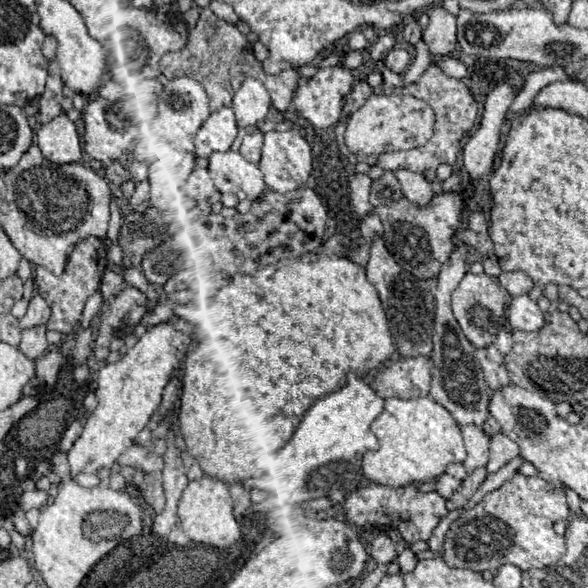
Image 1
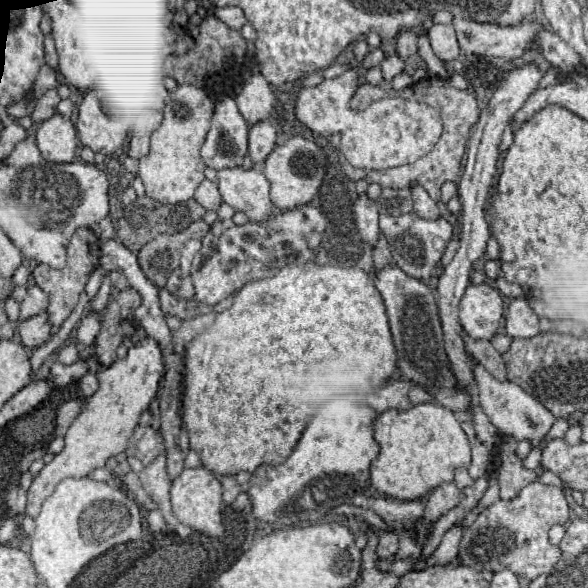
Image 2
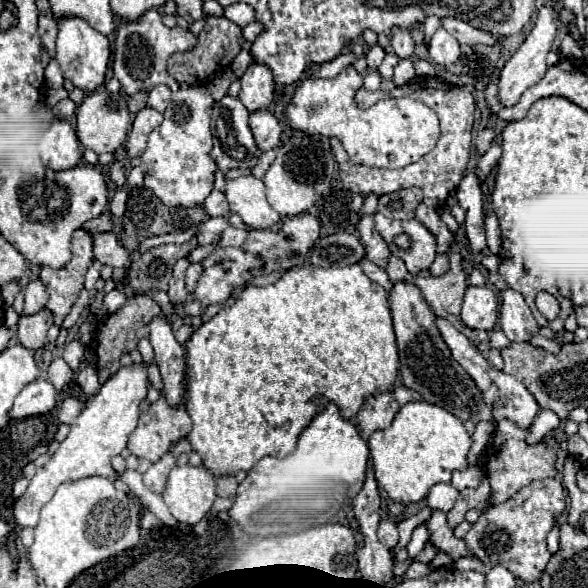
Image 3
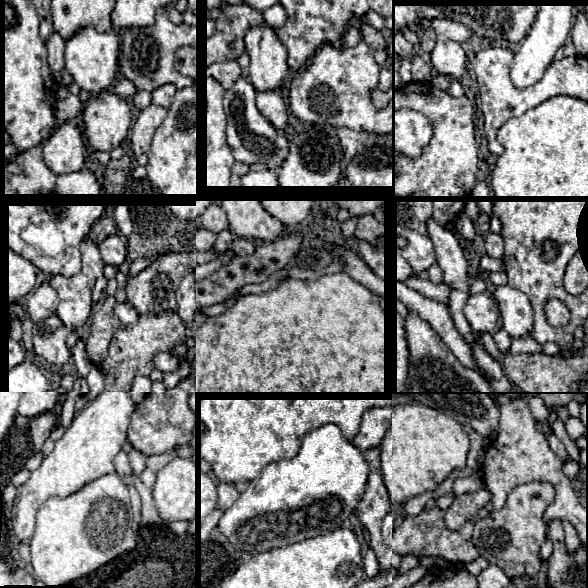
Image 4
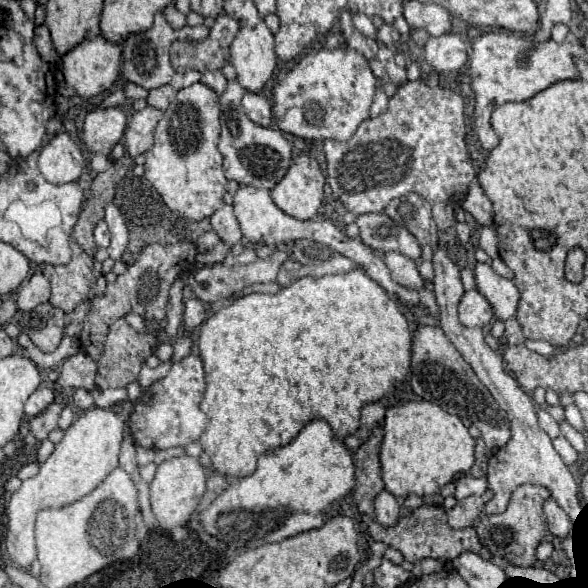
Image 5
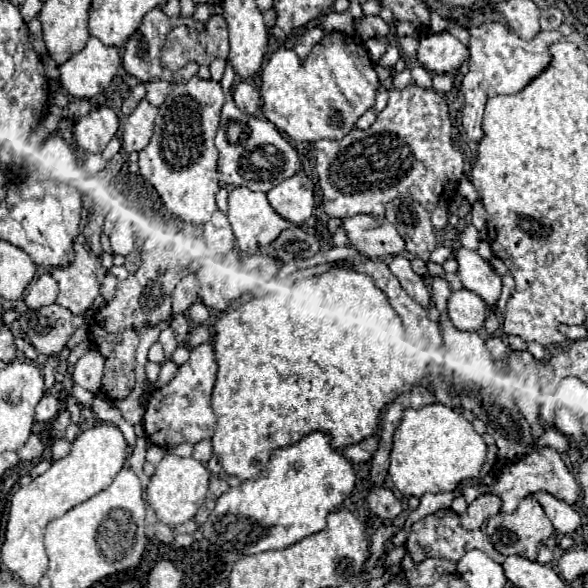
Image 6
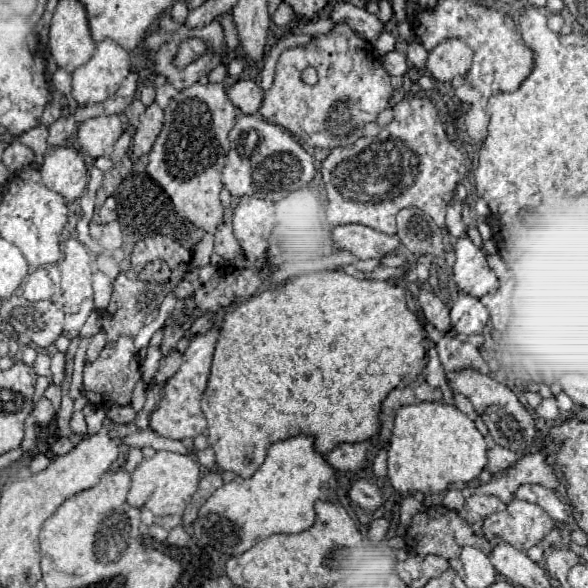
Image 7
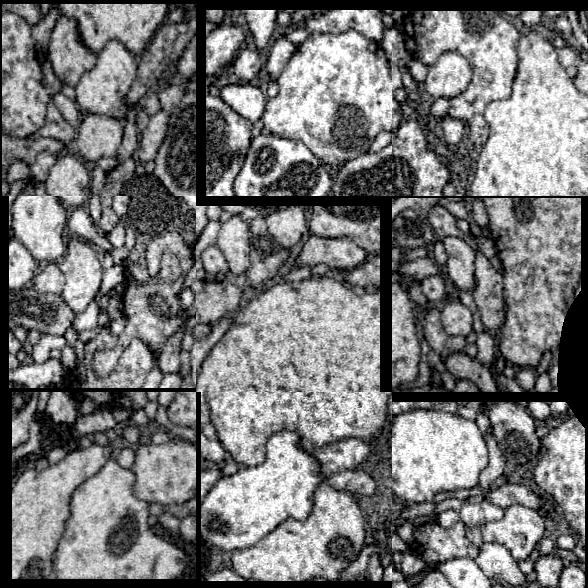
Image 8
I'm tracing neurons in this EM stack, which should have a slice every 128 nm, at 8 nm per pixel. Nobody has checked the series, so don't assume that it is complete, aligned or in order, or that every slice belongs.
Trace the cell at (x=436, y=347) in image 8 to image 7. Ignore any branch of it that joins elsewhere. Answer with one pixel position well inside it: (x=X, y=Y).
(x=437, y=314)

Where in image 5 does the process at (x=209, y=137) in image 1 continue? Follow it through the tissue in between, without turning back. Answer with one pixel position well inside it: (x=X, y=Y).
(x=255, y=156)

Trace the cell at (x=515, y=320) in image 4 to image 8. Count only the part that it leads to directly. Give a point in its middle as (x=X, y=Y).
(x=461, y=270)

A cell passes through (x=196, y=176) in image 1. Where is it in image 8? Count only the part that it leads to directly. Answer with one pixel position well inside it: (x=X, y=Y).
(x=213, y=260)

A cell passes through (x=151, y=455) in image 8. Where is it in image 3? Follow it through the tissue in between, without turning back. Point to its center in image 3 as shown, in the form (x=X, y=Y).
(x=191, y=491)

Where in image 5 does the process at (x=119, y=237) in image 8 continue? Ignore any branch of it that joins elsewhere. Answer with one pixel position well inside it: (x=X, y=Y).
(x=119, y=236)

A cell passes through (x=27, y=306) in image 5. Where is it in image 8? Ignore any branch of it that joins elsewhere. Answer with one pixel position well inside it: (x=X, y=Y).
(x=50, y=280)

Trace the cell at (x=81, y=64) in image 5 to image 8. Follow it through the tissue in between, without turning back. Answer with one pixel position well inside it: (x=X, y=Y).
(x=103, y=91)

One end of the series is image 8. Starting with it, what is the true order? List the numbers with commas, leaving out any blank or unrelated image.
8, 7, 6, 5, 4, 3, 2, 1

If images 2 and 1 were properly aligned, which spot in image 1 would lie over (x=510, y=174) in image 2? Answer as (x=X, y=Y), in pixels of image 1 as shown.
(x=507, y=167)

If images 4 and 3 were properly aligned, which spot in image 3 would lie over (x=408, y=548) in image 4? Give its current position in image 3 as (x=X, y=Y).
(x=411, y=547)

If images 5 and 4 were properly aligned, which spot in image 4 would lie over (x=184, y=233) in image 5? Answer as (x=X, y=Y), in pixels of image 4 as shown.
(x=193, y=242)

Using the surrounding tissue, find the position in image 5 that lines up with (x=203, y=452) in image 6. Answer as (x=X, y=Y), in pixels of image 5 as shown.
(x=197, y=449)

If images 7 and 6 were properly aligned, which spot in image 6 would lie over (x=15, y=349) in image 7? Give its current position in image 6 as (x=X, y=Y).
(x=21, y=352)

